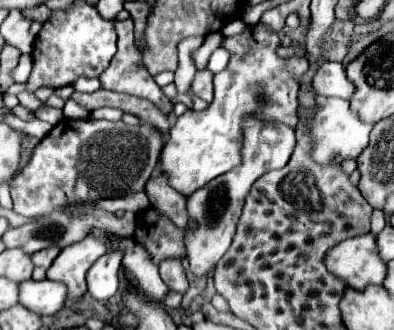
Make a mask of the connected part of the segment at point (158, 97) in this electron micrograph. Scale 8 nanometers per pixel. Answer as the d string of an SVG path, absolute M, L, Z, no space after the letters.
M125 20L125 22L115 22L115 32L119 36L117 40L117 54L113 56L109 68L99 76L103 88L107 90L115 90L115 92L125 92L125 94L133 94L133 96L141 96L141 98L147 98L151 100L155 106L159 106L163 112L171 114L171 100L161 92L161 88L155 84L155 80L149 76L149 72L145 70L145 66L141 64L141 54L135 46L135 40L133 40L133 20Z

